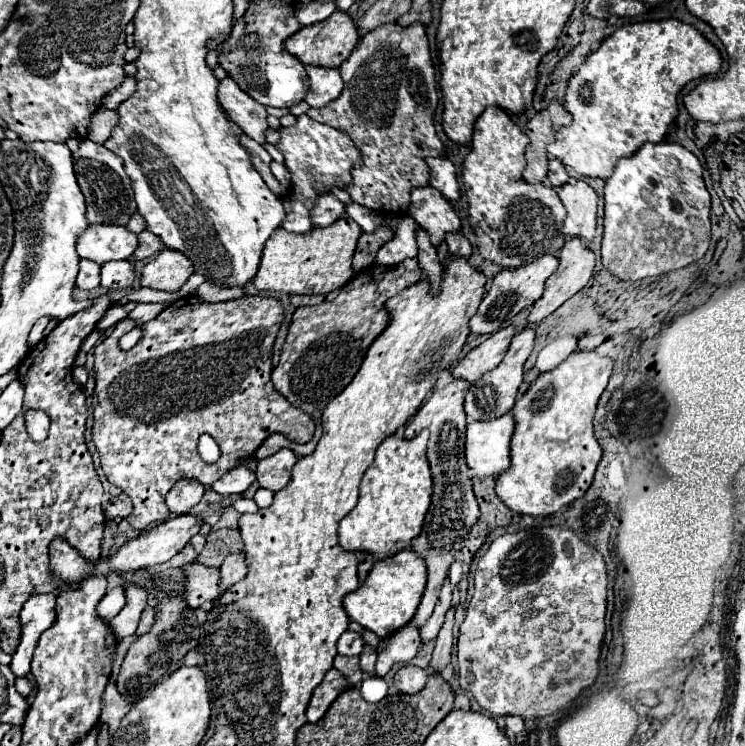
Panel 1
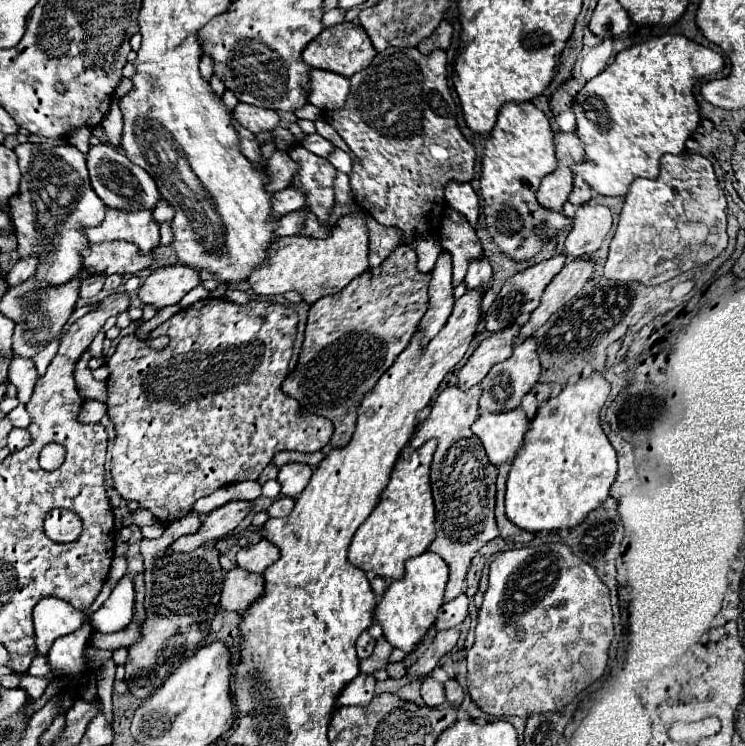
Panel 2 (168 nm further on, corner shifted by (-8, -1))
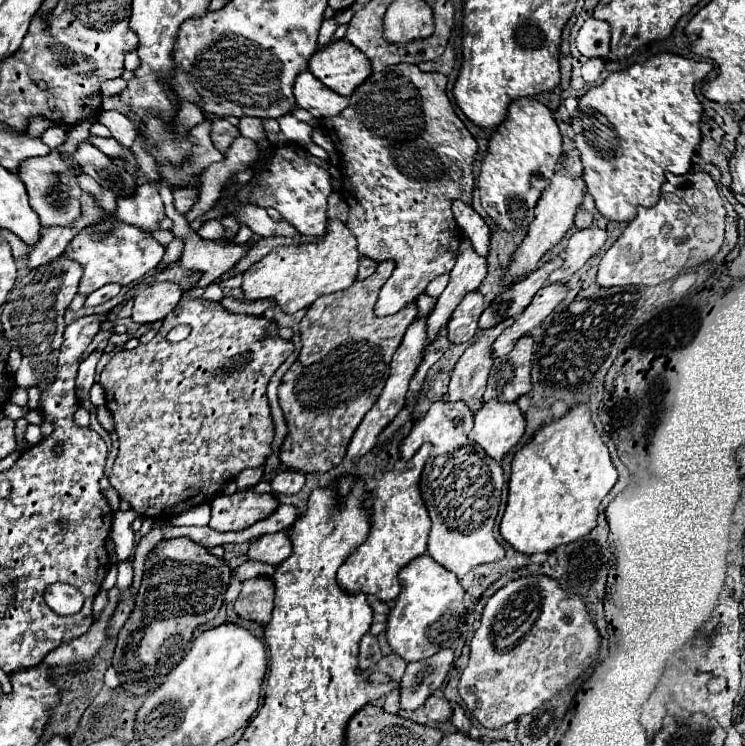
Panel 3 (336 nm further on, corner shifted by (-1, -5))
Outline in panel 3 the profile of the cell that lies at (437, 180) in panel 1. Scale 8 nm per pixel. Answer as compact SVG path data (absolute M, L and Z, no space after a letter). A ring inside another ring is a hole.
M457 200L453 206L451 206L453 214L455 214L455 222L457 226L461 228L461 232L471 240L473 248L485 256L487 250L489 250L489 228L487 224L483 222L483 218L473 210L471 204L465 204L461 200Z

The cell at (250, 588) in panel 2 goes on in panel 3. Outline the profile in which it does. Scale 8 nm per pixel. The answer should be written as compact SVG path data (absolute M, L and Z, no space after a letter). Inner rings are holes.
M259 576L253 580L245 580L241 594L237 596L233 608L239 618L253 620L265 624L271 618L273 610L273 582L271 578Z

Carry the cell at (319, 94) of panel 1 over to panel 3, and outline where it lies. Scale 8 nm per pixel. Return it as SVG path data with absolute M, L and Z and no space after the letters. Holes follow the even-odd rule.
M307 70L297 76L295 86L293 86L293 94L295 94L297 104L301 108L305 108L307 112L311 112L319 120L339 114L349 102L347 96L333 92L331 88L327 88L323 82L319 82Z

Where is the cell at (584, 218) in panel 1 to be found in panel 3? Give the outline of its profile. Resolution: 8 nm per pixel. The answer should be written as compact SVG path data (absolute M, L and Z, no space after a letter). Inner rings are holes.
M589 226L583 230L577 230L569 242L567 248L563 252L563 266L557 268L551 276L549 282L567 282L571 280L571 276L593 256L599 252L599 248L605 244L607 234L605 230L597 228L597 226Z

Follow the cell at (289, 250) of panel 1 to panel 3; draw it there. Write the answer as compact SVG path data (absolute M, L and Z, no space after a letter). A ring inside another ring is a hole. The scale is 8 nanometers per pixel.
M331 220L327 236L319 244L291 244L271 250L265 258L243 272L241 290L245 300L273 298L283 312L293 314L309 308L319 296L349 288L357 280L359 252L357 240L341 220Z

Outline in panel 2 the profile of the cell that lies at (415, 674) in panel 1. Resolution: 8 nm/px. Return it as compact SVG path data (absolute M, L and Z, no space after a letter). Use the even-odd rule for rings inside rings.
M428 678L426 682L422 682L422 698L428 706L442 706L446 702L444 686L438 680Z

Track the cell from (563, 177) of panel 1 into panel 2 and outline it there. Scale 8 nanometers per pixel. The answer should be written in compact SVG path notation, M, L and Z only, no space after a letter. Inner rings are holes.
M574 178L574 190L570 194L570 202L576 204L576 206L582 206L582 204L588 204L592 200L592 192L588 188L588 184L582 180L582 178Z

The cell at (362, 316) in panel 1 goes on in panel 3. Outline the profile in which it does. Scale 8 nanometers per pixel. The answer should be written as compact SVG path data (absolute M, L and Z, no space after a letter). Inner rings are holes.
M383 260L369 278L357 280L353 286L349 286L345 290L321 296L315 304L311 304L311 308L299 322L301 352L299 352L297 360L291 364L291 368L285 372L281 386L279 386L279 406L287 418L289 432L299 432L299 438L293 438L293 436L285 438L285 442L281 446L281 454L279 454L281 466L299 470L299 472L327 472L333 466L337 466L347 452L353 432L361 424L363 416L371 410L375 400L379 398L379 394L389 378L391 356L395 354L397 346L401 344L401 338L403 338L407 326L419 314L417 304L411 302L401 312L391 314L387 318L375 316L373 308L377 302L377 292L387 282L387 278L391 276L393 270L395 270L395 262ZM335 384L337 384L337 388L335 388ZM355 384L359 386L359 392L353 398L347 398L349 388ZM329 386L333 386L333 392L339 392L339 396L331 396Z

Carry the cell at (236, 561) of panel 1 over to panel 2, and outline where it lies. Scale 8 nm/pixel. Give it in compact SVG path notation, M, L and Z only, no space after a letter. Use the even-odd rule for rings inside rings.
M262 538L258 544L242 548L236 554L236 562L240 568L246 568L250 572L264 572L268 566L272 566L280 558L278 546L274 546L270 540Z

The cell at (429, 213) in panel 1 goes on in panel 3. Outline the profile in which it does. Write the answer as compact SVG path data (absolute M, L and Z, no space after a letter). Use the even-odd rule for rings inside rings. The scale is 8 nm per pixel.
M461 238L459 250L457 250L457 260L451 270L451 280L449 280L447 288L443 290L443 294L437 298L435 310L427 320L429 342L435 338L437 330L451 318L451 314L457 308L457 304L461 302L461 298L467 292L479 288L485 274L487 274L487 260L475 252L475 248L471 246L471 240Z

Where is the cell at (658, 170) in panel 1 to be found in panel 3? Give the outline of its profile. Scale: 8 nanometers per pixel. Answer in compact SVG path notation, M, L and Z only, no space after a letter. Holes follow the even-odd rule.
M691 170L685 176L665 174L661 200L651 206L639 206L635 218L627 222L617 242L603 254L597 284L599 286L653 286L675 278L711 260L723 246L725 208L713 178L703 170Z

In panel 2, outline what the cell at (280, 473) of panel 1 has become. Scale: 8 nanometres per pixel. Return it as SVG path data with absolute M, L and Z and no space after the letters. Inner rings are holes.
M286 464L286 466L282 466L280 474L278 474L282 494L296 498L306 488L306 484L310 482L310 476L312 476L312 468L308 464Z

